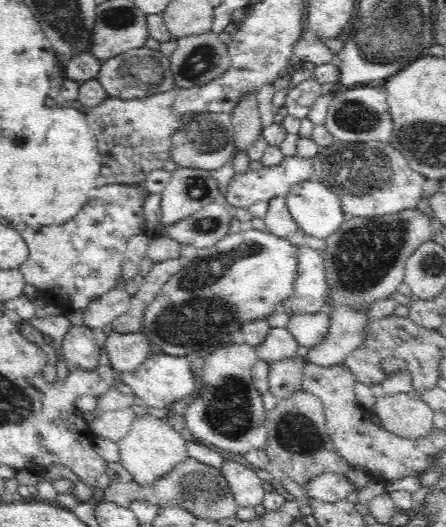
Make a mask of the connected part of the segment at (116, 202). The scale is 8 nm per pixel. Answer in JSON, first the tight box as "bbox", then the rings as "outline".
{"bbox":[20,184,148,314],"outline":[[[105,184],[90,190],[87,203],[69,221],[59,225],[29,225],[21,233],[28,247],[28,258],[20,265],[24,280],[37,289],[38,298],[47,306],[55,306],[67,314],[77,309],[84,310],[91,301],[117,288],[117,279],[122,275],[122,259],[127,241],[138,233],[145,232],[147,221],[144,203],[148,192],[140,186]]]}

